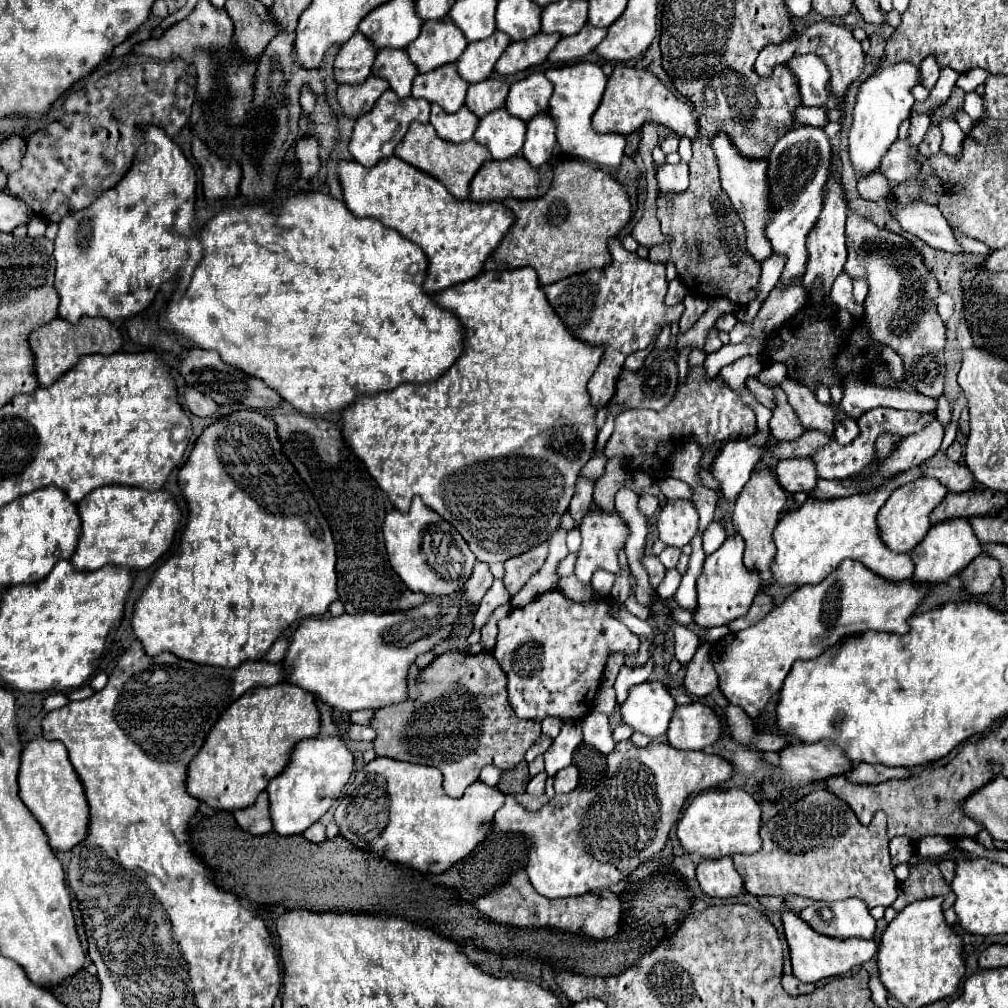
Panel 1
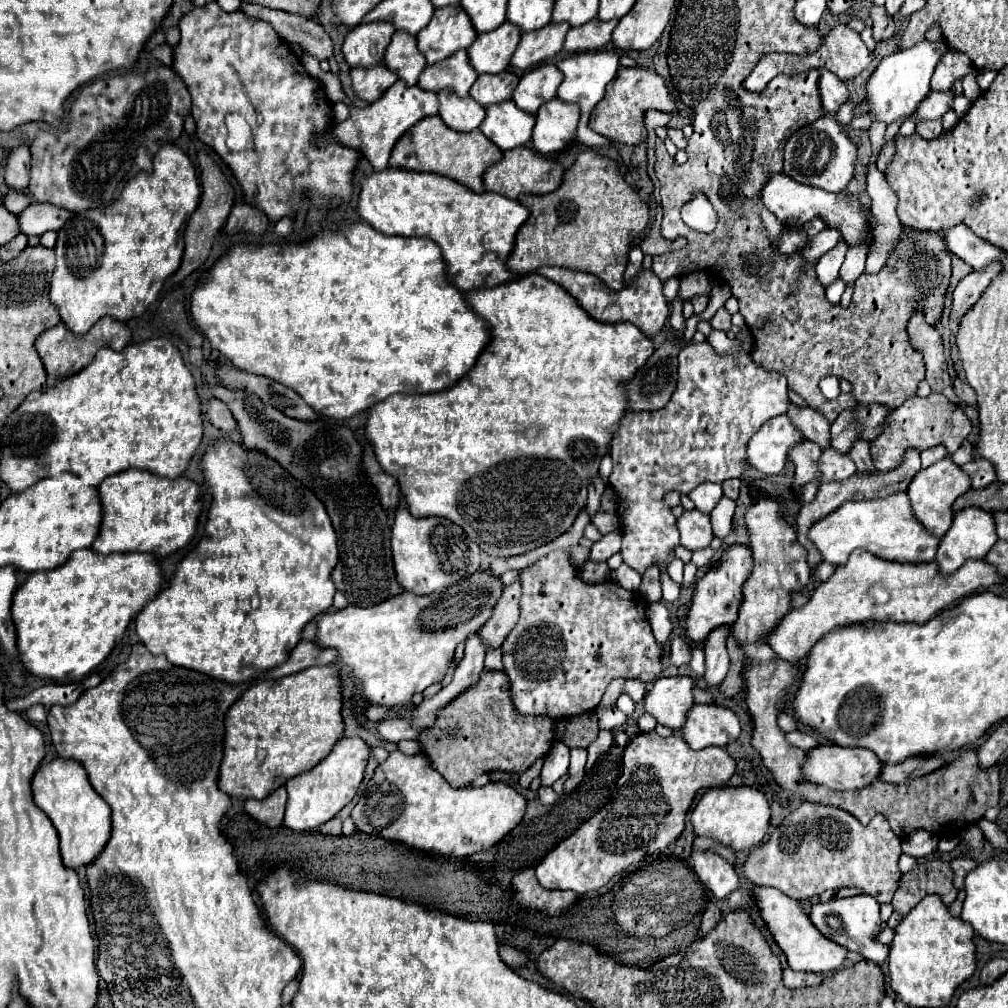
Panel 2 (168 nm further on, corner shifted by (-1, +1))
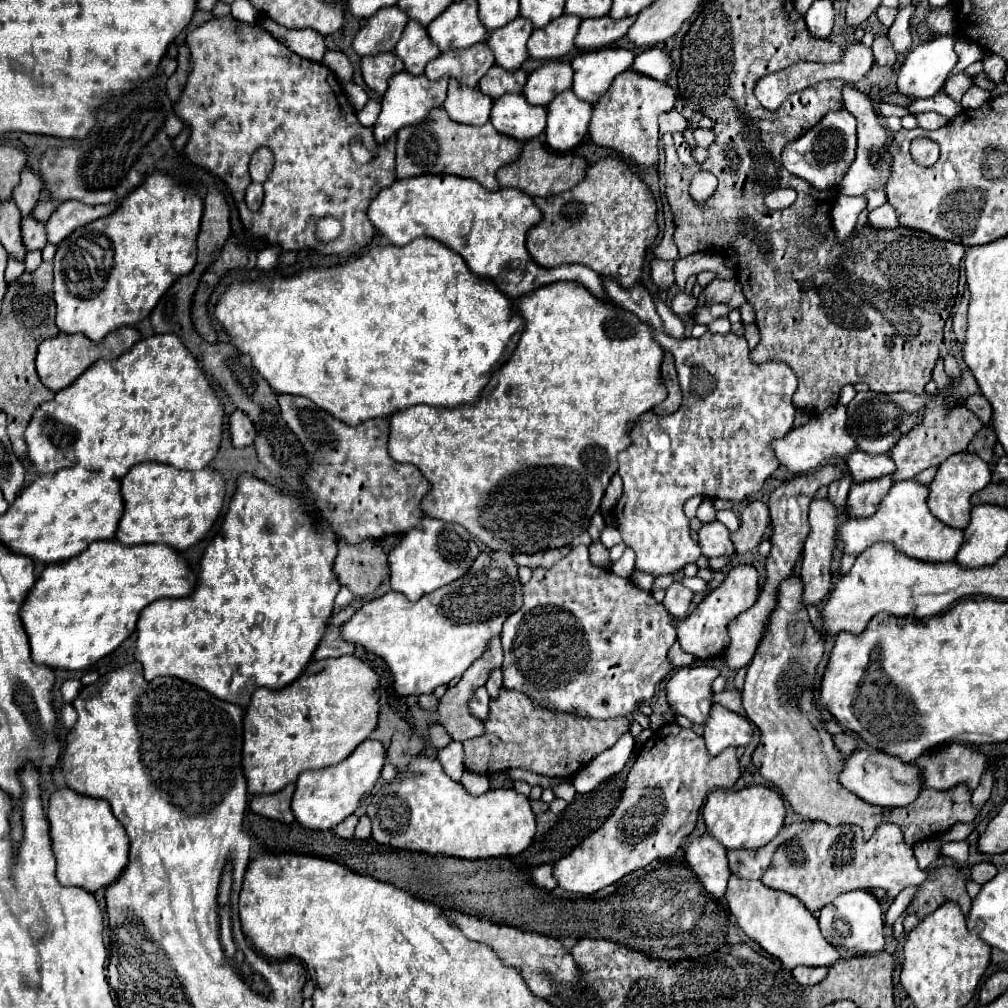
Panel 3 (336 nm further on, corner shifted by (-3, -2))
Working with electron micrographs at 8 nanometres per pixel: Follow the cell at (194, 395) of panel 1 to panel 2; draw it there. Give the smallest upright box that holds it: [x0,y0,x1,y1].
[206,398,236,430]

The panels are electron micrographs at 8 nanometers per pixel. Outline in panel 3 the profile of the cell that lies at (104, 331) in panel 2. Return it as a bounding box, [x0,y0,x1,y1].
[36,327,140,393]

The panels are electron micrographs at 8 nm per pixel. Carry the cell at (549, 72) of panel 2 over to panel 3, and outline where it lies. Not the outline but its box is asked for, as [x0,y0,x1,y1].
[524,61,572,105]

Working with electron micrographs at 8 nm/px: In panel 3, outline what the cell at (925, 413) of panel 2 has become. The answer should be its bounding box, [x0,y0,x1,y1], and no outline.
[890,397,984,481]

